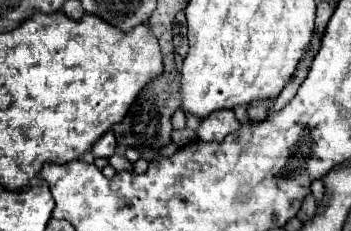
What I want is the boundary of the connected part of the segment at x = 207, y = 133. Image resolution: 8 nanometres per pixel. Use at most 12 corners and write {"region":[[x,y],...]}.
{"region":[[232,110],[212,112],[202,120],[198,136],[222,142],[240,130]]}

